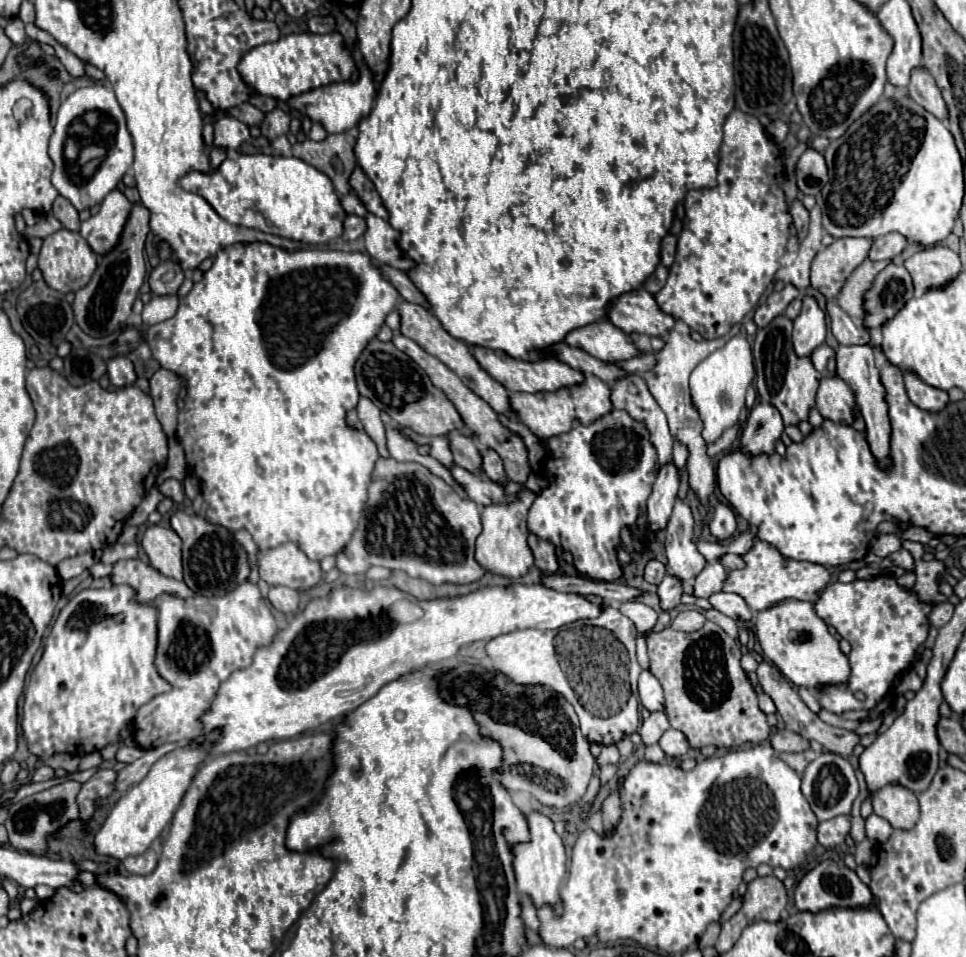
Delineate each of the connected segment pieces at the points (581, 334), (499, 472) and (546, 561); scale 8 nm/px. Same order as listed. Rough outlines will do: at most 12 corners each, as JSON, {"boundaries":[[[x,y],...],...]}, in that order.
{"boundaries":[[[610,320],[572,330],[566,344],[604,362],[642,356]],[[494,450],[482,452],[484,474],[506,484],[502,458]],[[530,536],[536,566],[544,574],[560,568],[558,548],[550,540]]]}

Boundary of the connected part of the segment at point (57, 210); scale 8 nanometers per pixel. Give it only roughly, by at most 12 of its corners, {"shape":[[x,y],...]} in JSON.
{"shape":[[62,196],[54,202],[54,216],[66,230],[80,228],[76,208]]}

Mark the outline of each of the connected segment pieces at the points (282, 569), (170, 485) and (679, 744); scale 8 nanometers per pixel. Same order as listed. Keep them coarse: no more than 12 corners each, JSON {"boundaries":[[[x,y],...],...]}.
{"boundaries":[[[292,542],[262,552],[258,572],[270,586],[312,588],[320,564]],[[174,478],[160,486],[164,496],[176,504],[184,500],[184,488]],[[666,730],[658,744],[668,758],[682,758],[690,748],[686,736]]]}

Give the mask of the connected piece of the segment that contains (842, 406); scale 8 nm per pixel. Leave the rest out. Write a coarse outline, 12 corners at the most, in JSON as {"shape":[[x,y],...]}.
{"shape":[[838,376],[820,380],[816,410],[852,426],[854,394]]}

